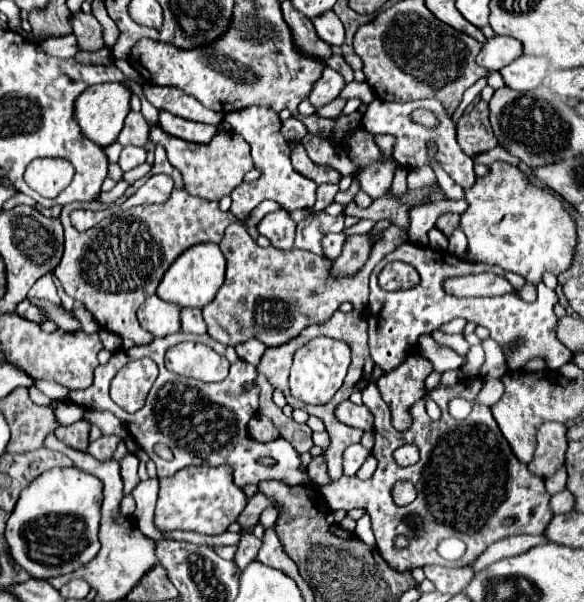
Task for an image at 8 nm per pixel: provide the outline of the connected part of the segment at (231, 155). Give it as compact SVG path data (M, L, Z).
M152 126L150 142L162 144L166 148L170 164L182 172L186 190L192 196L198 196L204 200L220 200L222 196L228 196L236 186L242 184L244 174L250 170L250 146L236 132L218 132L212 138L212 142L194 144L194 142L184 142L170 134L164 134L162 128Z

